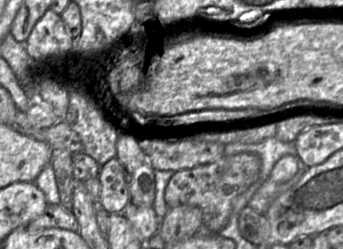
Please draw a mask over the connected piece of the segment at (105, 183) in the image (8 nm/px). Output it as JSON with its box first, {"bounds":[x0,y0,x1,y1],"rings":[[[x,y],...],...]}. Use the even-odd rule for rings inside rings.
{"bounds":[99,157,130,213],"rings":[[[117,157],[101,166],[99,203],[108,213],[123,213],[130,202],[127,174]]]}

